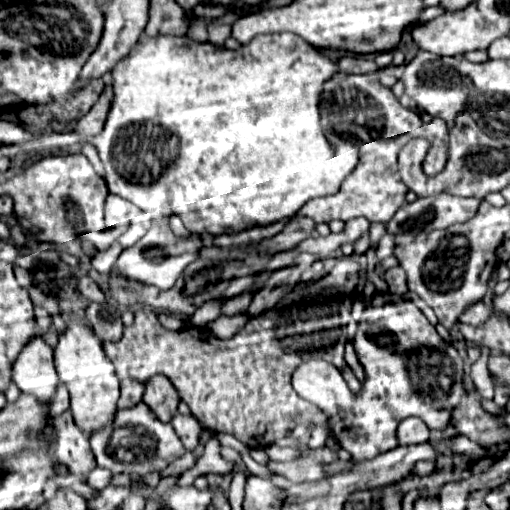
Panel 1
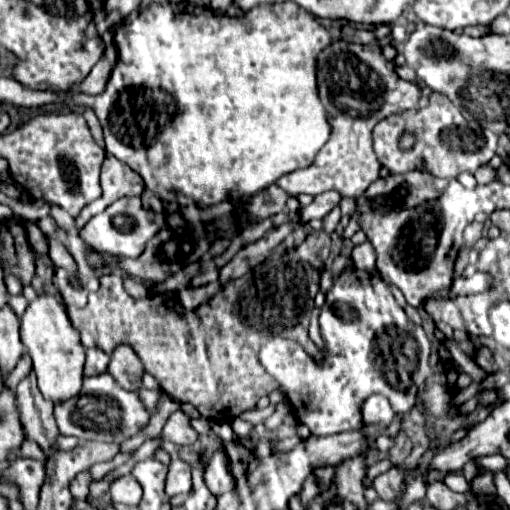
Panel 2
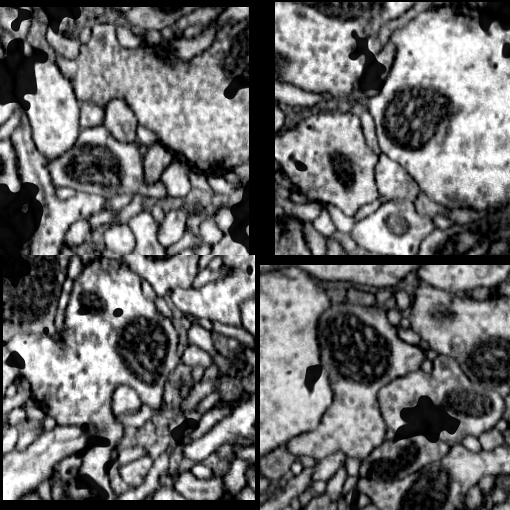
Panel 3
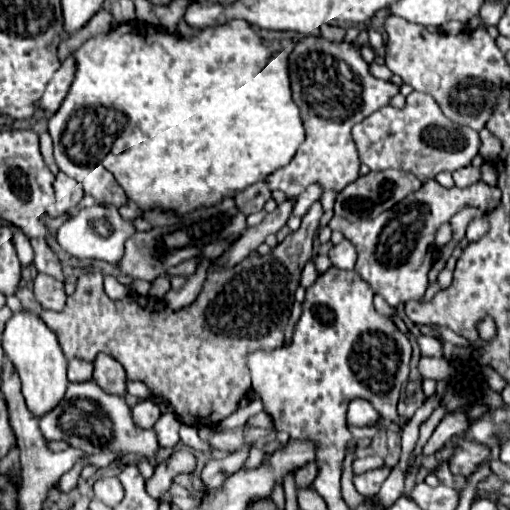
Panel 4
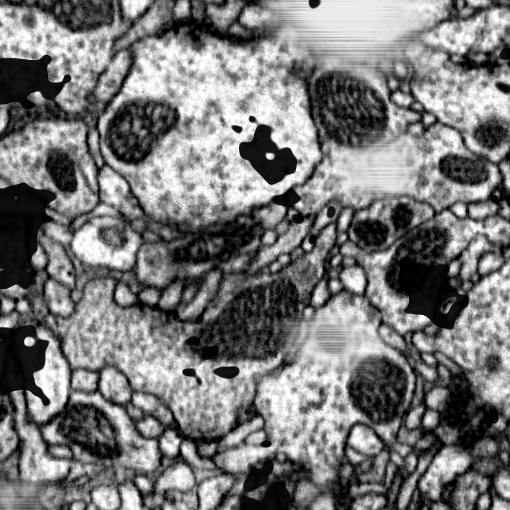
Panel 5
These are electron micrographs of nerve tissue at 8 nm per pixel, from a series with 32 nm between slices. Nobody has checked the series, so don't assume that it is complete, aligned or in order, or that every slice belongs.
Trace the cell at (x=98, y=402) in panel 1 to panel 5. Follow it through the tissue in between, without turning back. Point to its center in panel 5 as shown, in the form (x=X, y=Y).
(x=48, y=375)

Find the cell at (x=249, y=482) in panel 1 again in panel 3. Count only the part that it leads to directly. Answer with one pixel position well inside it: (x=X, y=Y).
(x=210, y=232)

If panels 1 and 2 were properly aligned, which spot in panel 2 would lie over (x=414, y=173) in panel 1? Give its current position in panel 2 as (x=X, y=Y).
(x=386, y=151)

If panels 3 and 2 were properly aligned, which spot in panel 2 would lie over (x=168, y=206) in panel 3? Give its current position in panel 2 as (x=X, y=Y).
(x=175, y=455)

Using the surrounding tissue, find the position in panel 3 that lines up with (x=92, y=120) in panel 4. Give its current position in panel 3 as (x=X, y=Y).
(x=415, y=102)

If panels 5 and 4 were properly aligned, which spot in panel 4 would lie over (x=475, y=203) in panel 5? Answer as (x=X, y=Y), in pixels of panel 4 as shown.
(x=458, y=170)

